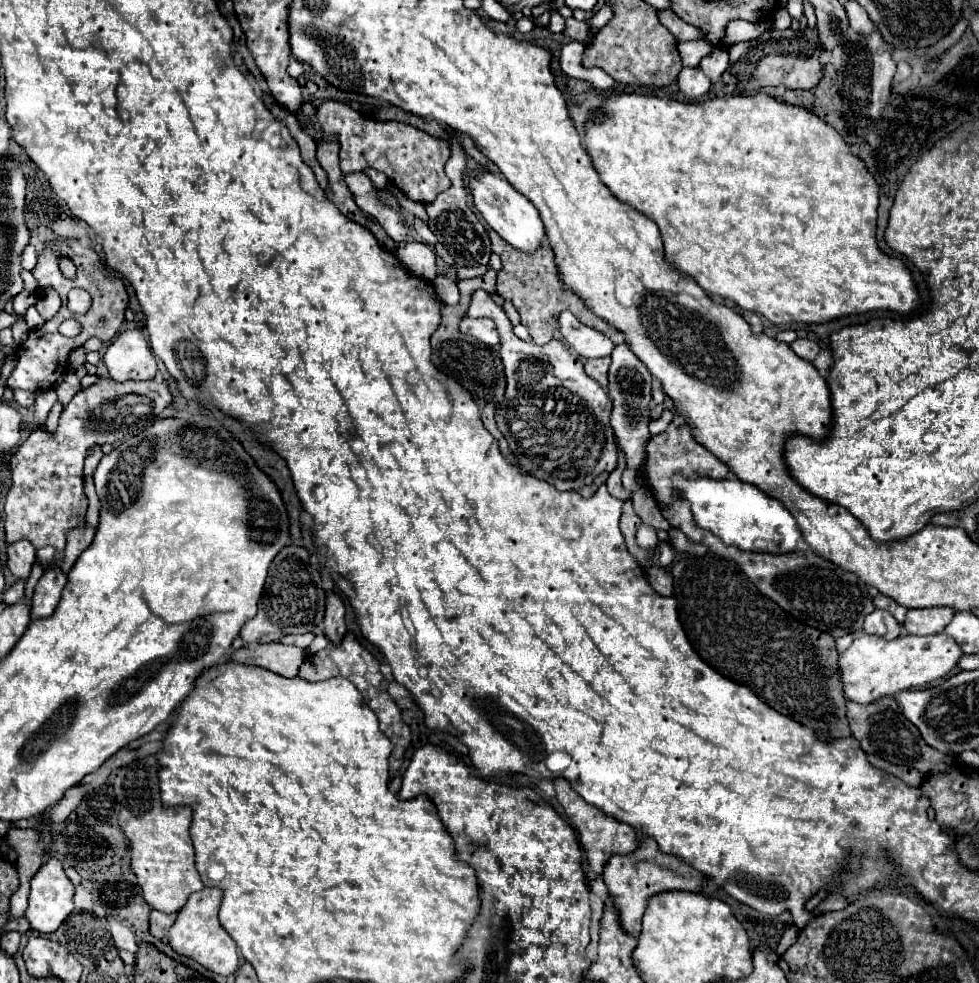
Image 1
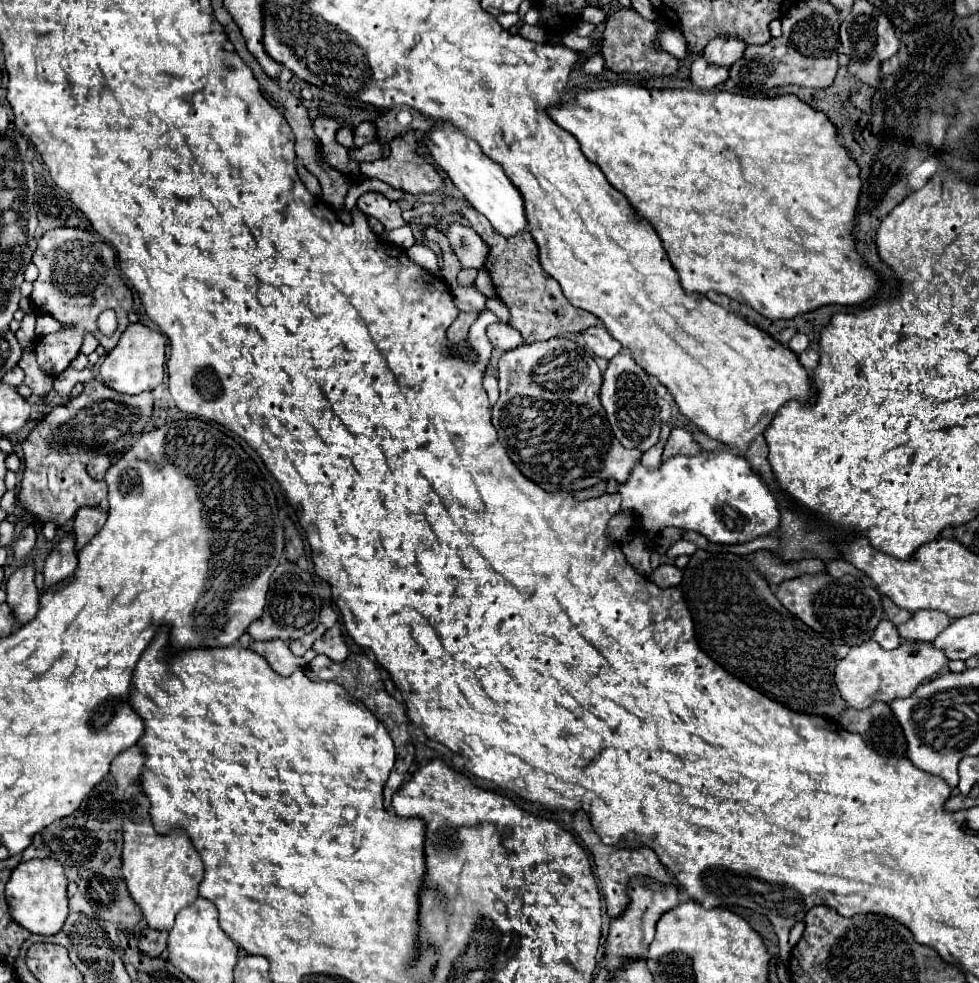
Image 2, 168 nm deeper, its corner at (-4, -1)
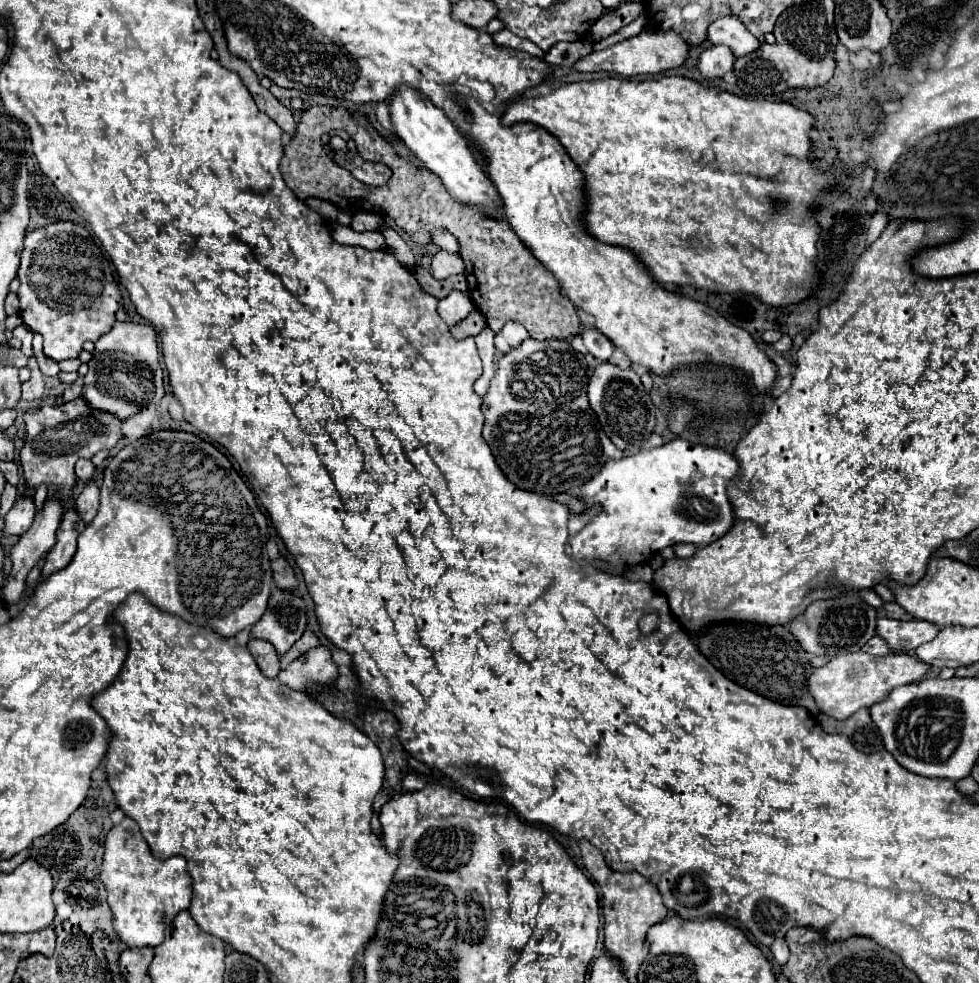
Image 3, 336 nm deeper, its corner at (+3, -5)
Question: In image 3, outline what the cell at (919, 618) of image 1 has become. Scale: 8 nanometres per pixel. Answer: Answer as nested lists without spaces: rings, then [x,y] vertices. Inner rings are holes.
[[[880,617],[876,633],[882,639],[886,639],[892,651],[912,653],[916,647],[930,641],[938,633],[938,627],[930,621],[920,621],[920,619],[896,621],[888,617]]]

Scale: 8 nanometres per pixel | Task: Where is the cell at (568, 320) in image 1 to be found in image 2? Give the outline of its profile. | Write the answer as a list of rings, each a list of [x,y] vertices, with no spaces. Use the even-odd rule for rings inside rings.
[[[597,325],[597,327],[591,327],[591,329],[583,331],[583,337],[585,337],[587,347],[589,347],[597,357],[611,359],[611,357],[615,357],[615,355],[621,351],[619,341],[617,341],[603,325]]]

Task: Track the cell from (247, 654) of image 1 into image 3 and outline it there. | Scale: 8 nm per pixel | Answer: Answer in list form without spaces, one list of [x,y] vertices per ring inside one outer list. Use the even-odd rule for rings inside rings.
[[[250,639],[248,649],[254,655],[260,671],[266,677],[278,677],[278,673],[280,673],[280,657],[278,657],[274,645],[270,645],[268,641],[262,641],[262,639]]]

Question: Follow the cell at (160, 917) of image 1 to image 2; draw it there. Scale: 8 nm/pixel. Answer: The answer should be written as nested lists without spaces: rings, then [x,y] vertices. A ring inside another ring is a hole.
[[[143,929],[137,947],[139,947],[141,955],[159,957],[165,951],[165,947],[167,947],[167,933],[153,931],[153,929]]]

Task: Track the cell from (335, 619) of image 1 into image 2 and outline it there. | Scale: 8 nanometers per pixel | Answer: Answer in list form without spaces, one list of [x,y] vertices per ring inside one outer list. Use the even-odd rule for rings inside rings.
[[[335,623],[321,639],[317,639],[311,647],[315,653],[321,653],[321,655],[327,655],[331,661],[335,663],[341,663],[347,659],[349,651],[347,651],[347,645],[341,637],[341,629],[339,629],[339,623]]]

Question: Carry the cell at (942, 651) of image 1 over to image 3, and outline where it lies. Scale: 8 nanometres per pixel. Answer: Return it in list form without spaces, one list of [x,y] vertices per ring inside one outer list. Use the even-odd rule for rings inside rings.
[[[846,653],[830,659],[824,667],[814,669],[810,675],[810,693],[818,701],[822,713],[834,719],[848,719],[862,707],[872,707],[880,703],[888,693],[900,685],[920,681],[930,665],[924,665],[918,657],[910,653],[888,653],[884,657],[874,657],[868,653]]]

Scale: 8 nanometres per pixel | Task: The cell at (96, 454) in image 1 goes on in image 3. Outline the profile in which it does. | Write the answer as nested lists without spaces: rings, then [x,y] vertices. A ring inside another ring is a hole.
[[[78,459],[76,461],[76,475],[82,483],[88,483],[94,477],[94,473],[96,473],[96,467],[94,467],[92,461],[88,461],[88,459]]]

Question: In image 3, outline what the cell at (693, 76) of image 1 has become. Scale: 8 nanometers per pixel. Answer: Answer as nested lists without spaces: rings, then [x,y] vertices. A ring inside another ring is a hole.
[[[712,45],[698,59],[698,71],[704,79],[722,79],[728,71],[732,71],[734,55],[724,45]]]

